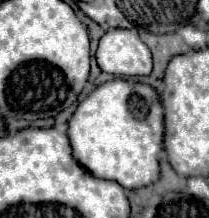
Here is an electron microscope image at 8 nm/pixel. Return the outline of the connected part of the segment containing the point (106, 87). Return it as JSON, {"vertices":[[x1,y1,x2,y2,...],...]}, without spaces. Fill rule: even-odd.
{"vertices":[[128,80,100,84,78,104,68,126,74,160,92,176,114,180,128,190,150,186,160,178,158,154,164,144,164,110,152,86]]}

